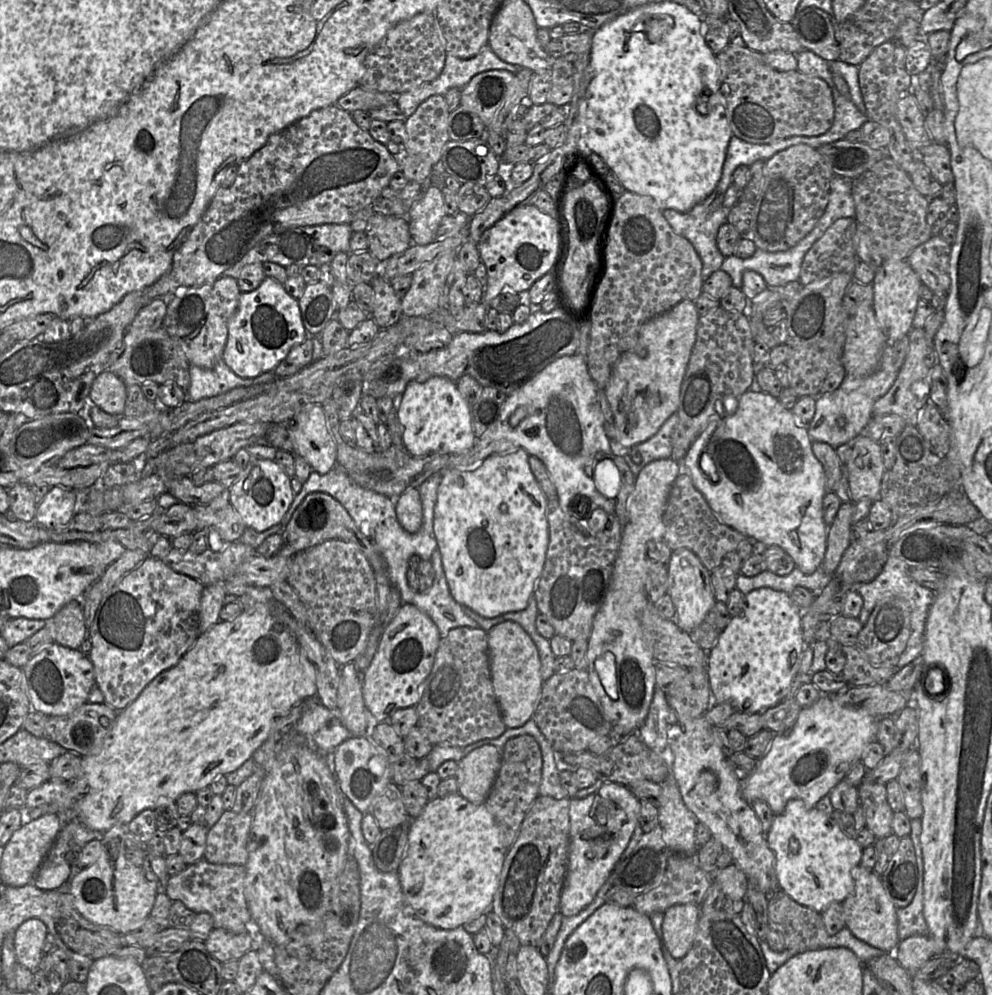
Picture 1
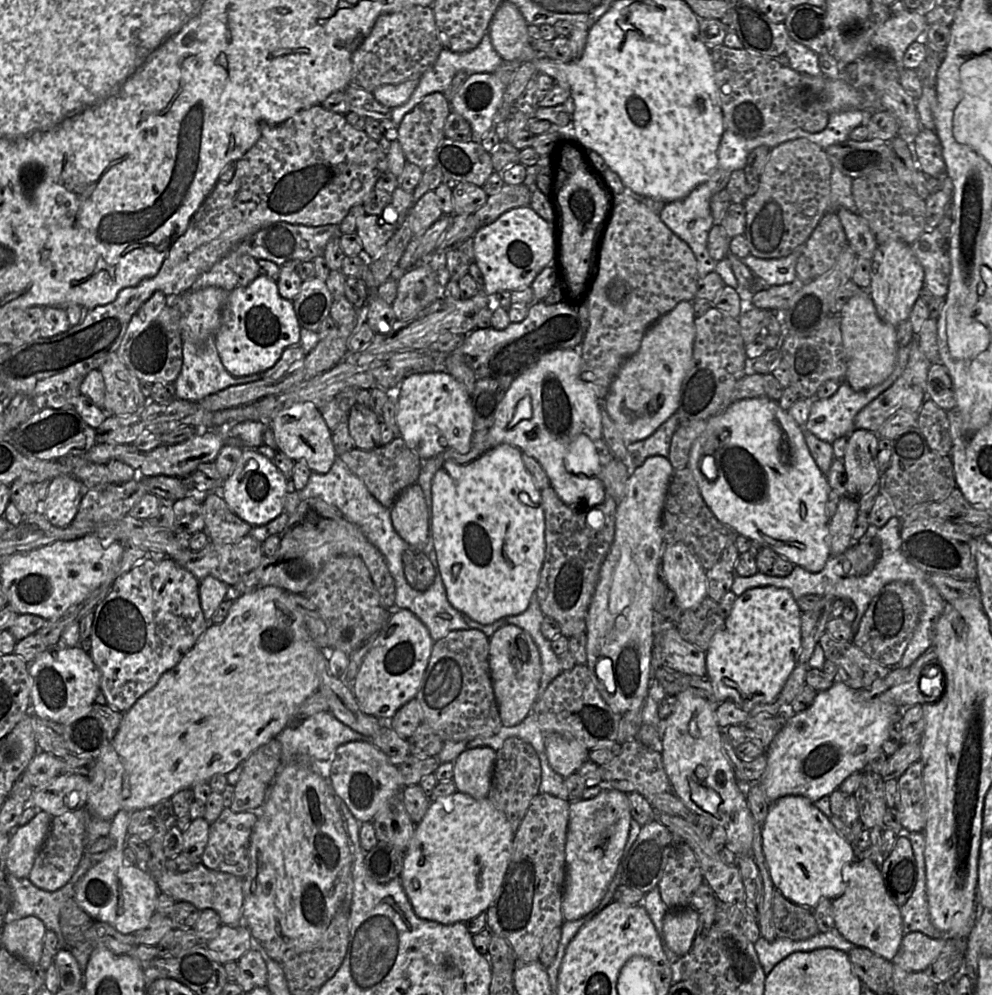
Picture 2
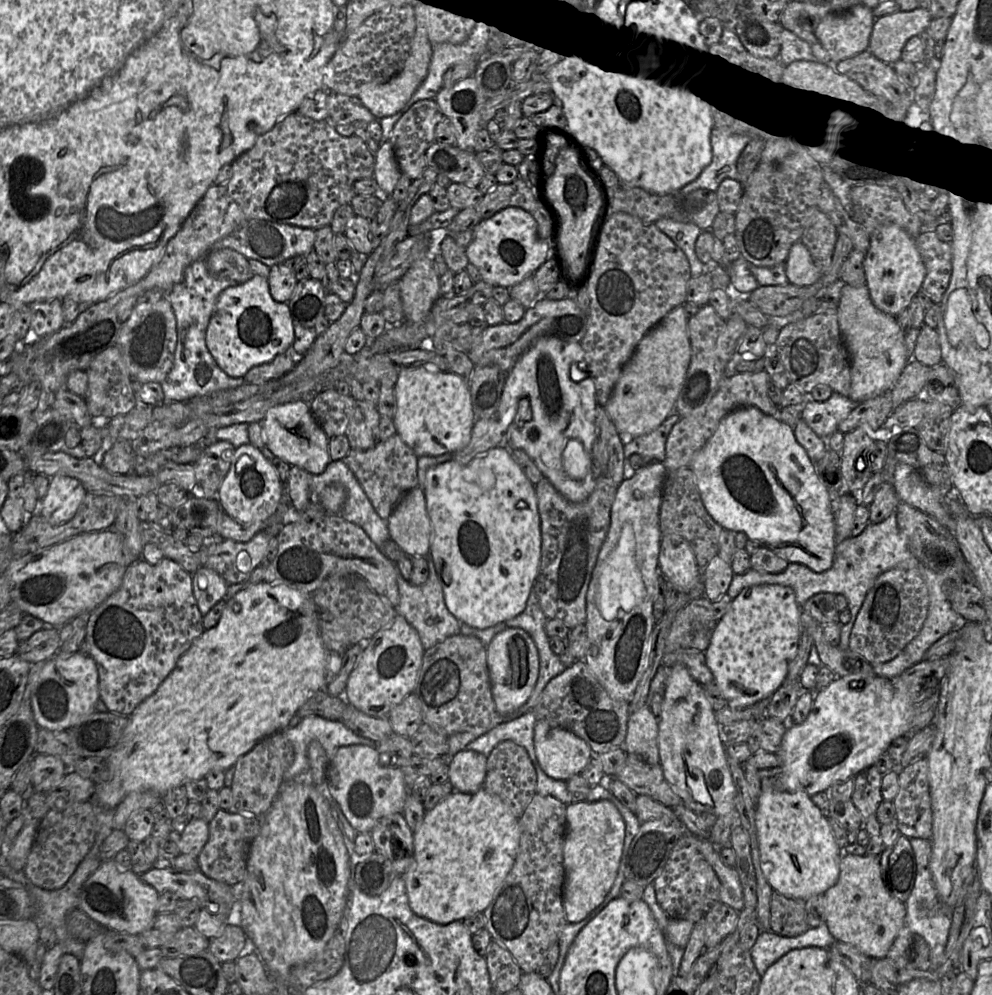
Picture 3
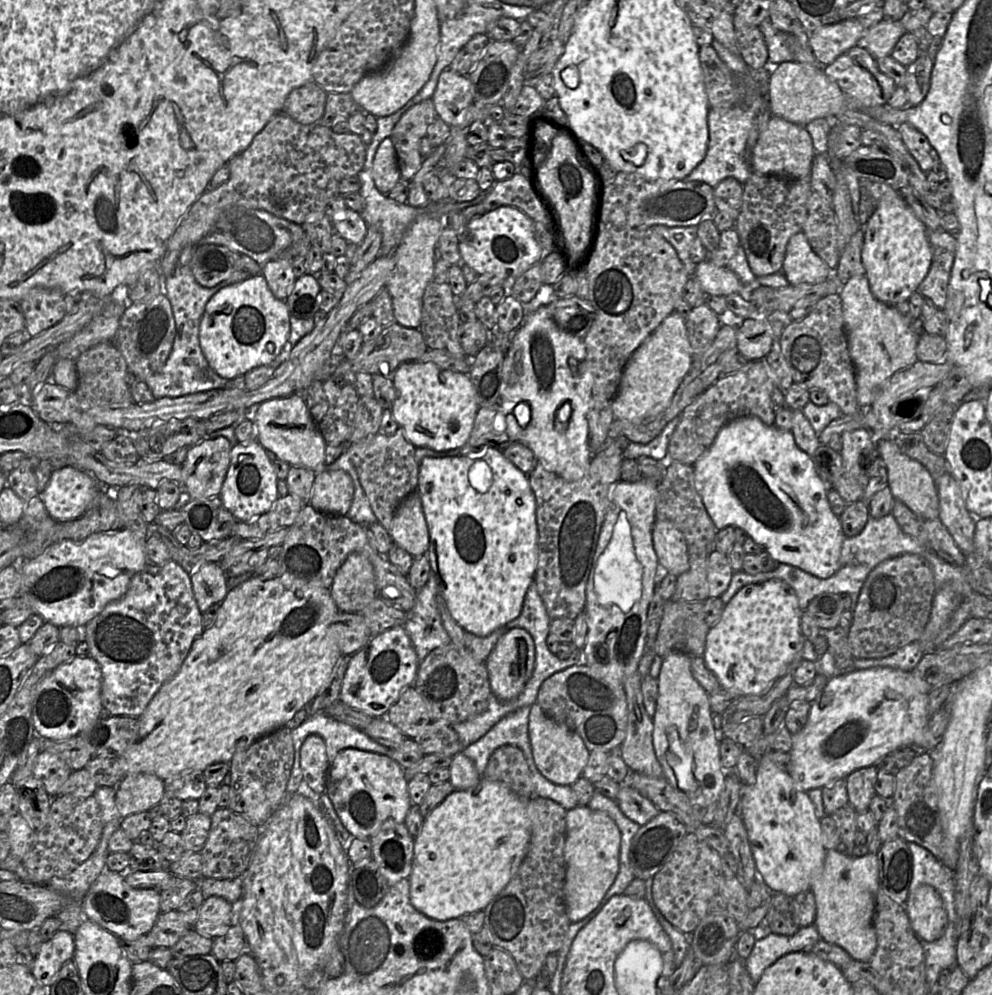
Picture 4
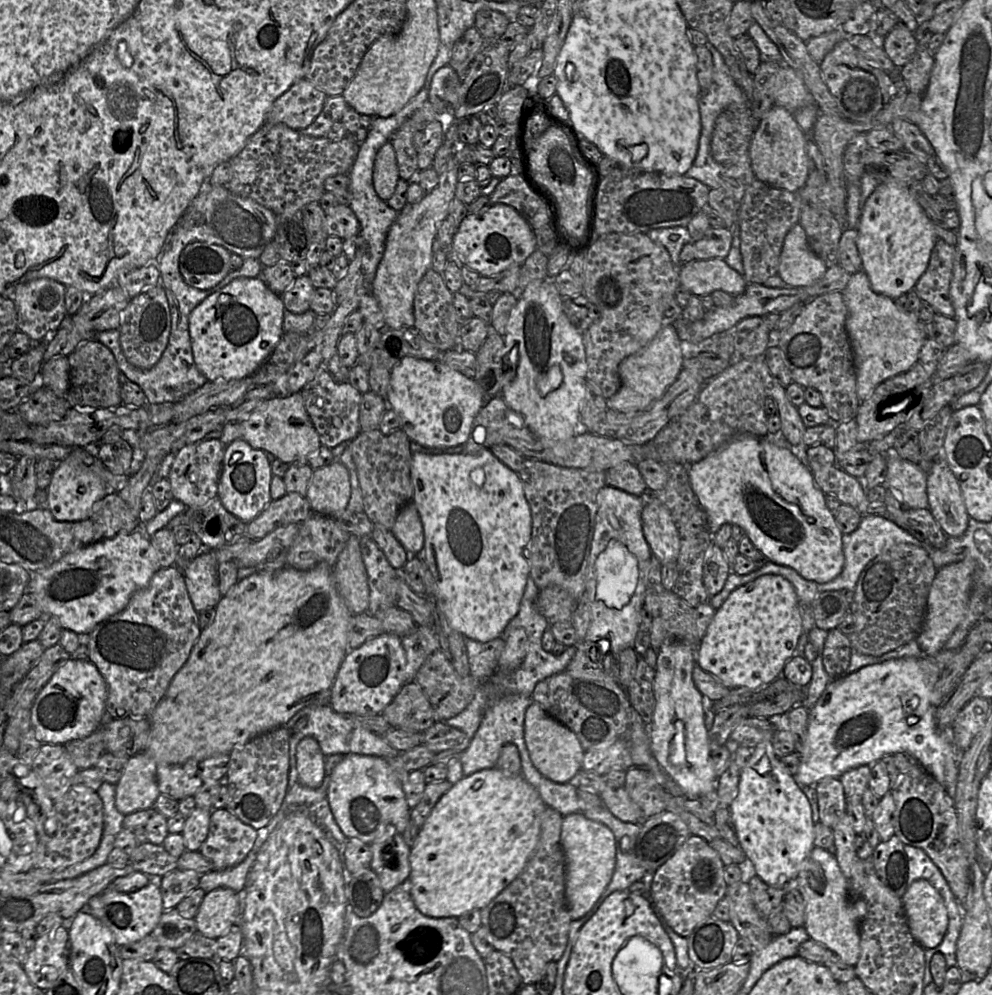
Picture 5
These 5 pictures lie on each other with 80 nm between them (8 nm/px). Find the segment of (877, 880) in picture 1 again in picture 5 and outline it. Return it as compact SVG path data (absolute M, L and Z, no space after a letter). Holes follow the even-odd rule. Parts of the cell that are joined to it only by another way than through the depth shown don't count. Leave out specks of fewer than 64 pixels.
M814 846L803 862L803 868L795 878L795 888L800 891L805 902L803 927L807 931L809 938L823 944L847 965L855 966L860 957L860 922L866 913L866 904L858 898L850 897L847 880L838 865L835 855Z

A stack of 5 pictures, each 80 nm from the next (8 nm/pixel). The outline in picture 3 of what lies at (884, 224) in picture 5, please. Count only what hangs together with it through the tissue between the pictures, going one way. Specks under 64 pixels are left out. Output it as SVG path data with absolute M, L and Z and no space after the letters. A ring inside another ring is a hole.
M895 225L881 226L870 236L870 247L864 258L866 286L874 306L881 312L896 317L908 308L911 300L922 289L926 268L915 239Z

